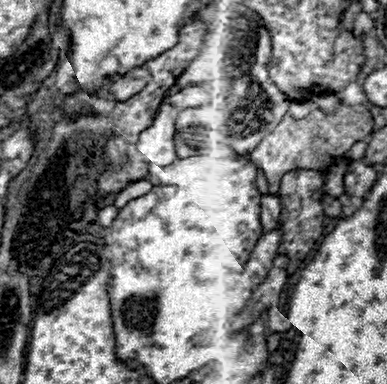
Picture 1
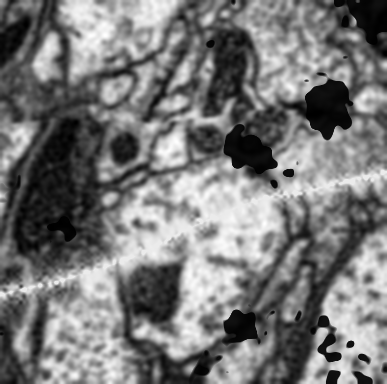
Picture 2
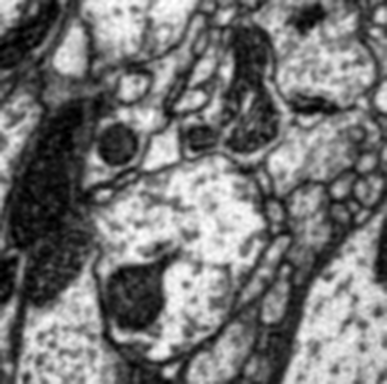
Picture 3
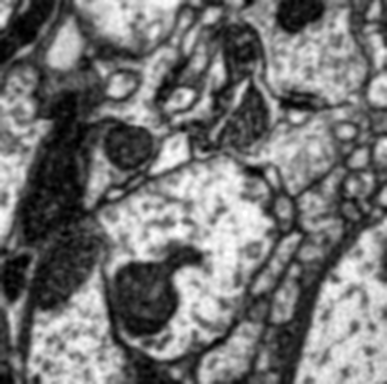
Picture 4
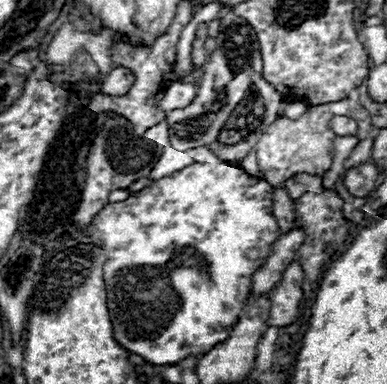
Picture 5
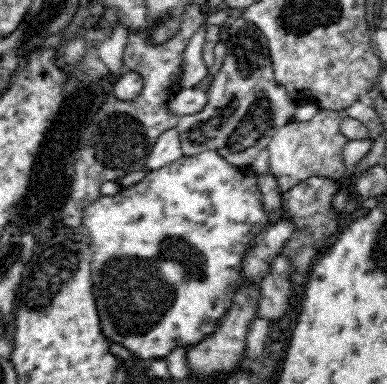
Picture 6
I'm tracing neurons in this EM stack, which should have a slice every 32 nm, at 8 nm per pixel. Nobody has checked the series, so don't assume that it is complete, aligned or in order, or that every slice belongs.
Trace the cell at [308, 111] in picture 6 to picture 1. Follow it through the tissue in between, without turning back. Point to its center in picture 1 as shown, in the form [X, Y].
[298, 111]

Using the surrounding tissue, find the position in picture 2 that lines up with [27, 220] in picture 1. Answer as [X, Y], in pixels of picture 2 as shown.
[27, 206]

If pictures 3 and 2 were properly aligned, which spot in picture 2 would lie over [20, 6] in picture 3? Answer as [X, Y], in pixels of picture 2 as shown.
[0, 9]

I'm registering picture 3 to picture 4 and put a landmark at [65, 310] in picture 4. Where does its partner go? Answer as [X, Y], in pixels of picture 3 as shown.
[55, 308]

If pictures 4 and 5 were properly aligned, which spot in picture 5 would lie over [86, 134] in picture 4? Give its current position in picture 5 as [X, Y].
[87, 137]

